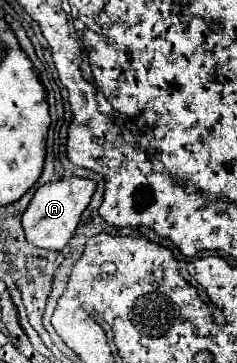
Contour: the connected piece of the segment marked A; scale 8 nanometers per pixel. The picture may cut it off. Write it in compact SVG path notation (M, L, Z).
M64 177L58 181L50 181L36 189L28 209L22 215L22 227L26 231L26 241L34 247L42 247L48 251L62 251L74 237L82 211L88 207L96 183L80 177Z

